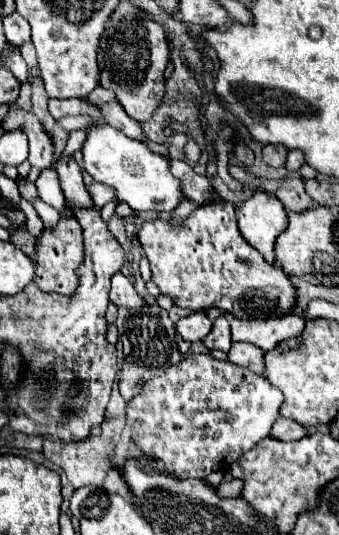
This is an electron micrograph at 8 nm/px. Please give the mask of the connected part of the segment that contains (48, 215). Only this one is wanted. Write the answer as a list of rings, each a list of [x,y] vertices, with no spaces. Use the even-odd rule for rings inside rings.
[[[35,199],[33,207],[35,207],[35,211],[39,213],[39,217],[41,217],[41,221],[43,221],[43,229],[53,229],[55,223],[59,223],[59,211],[53,209],[51,205],[43,203],[41,199]]]

